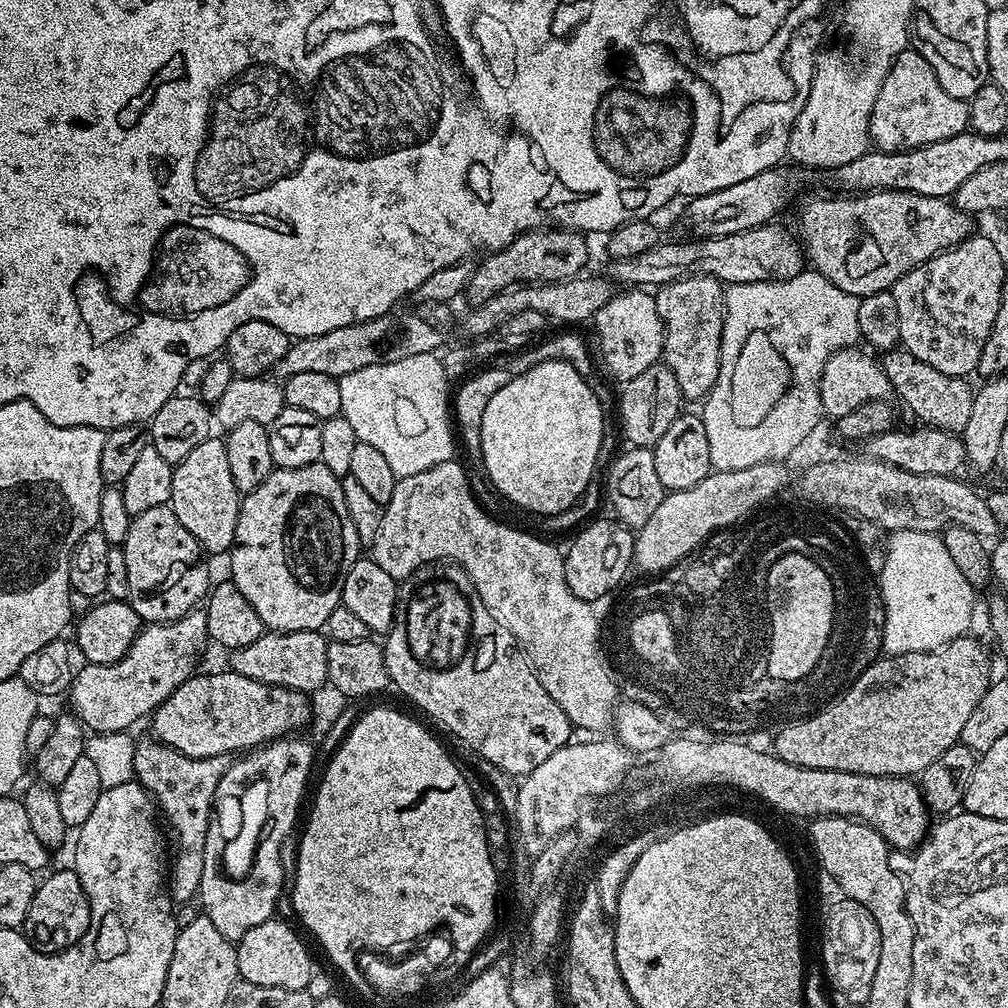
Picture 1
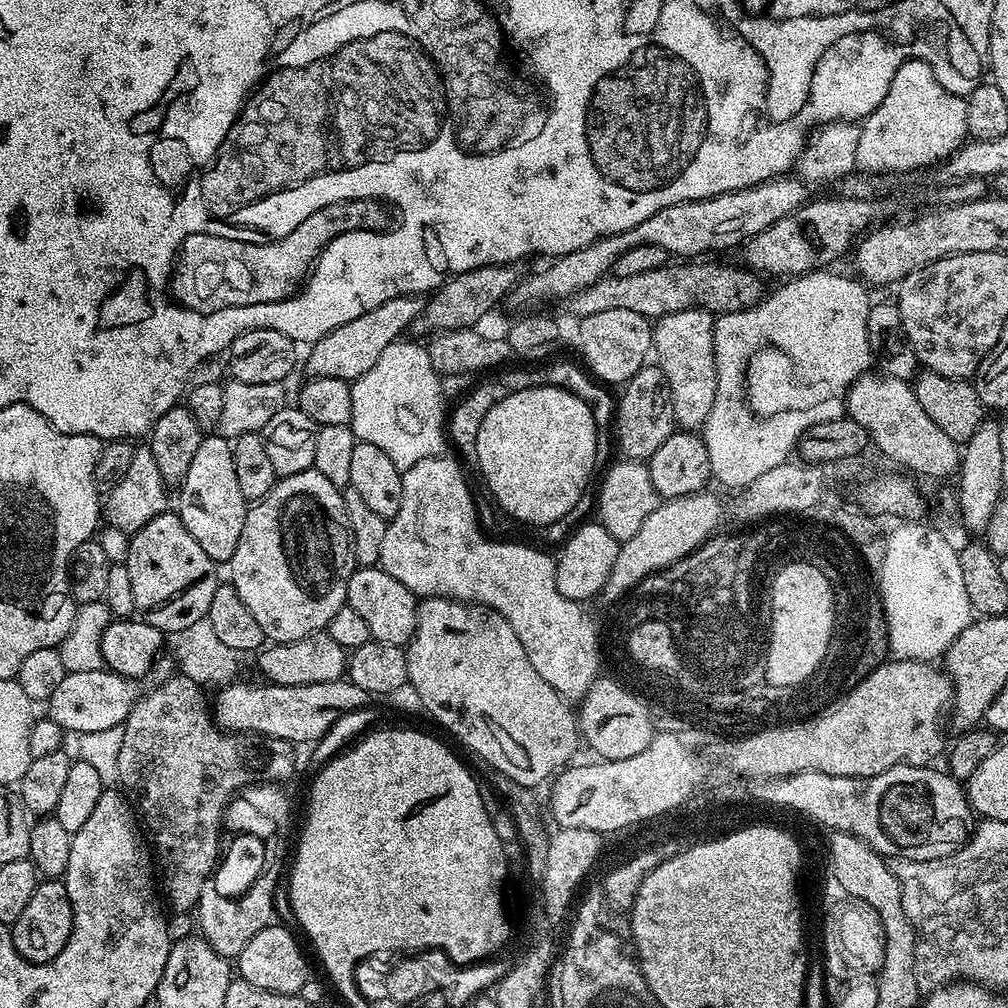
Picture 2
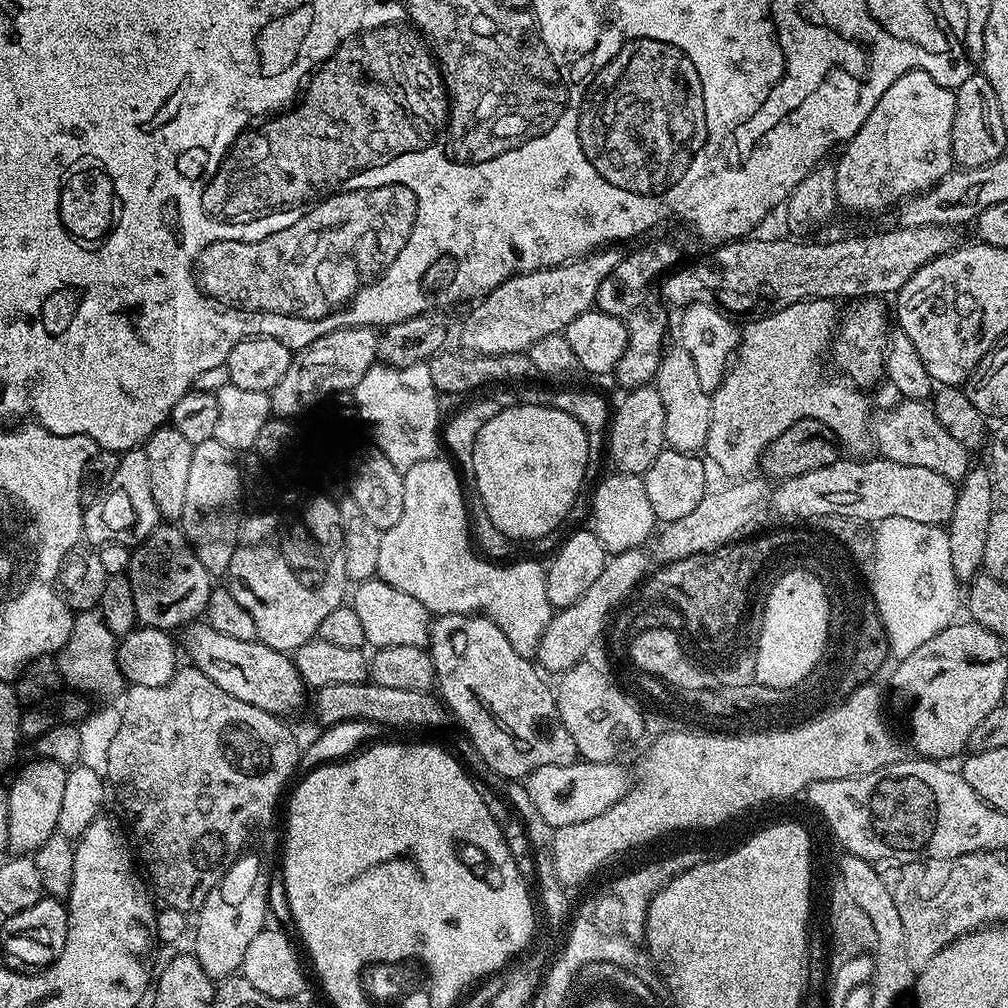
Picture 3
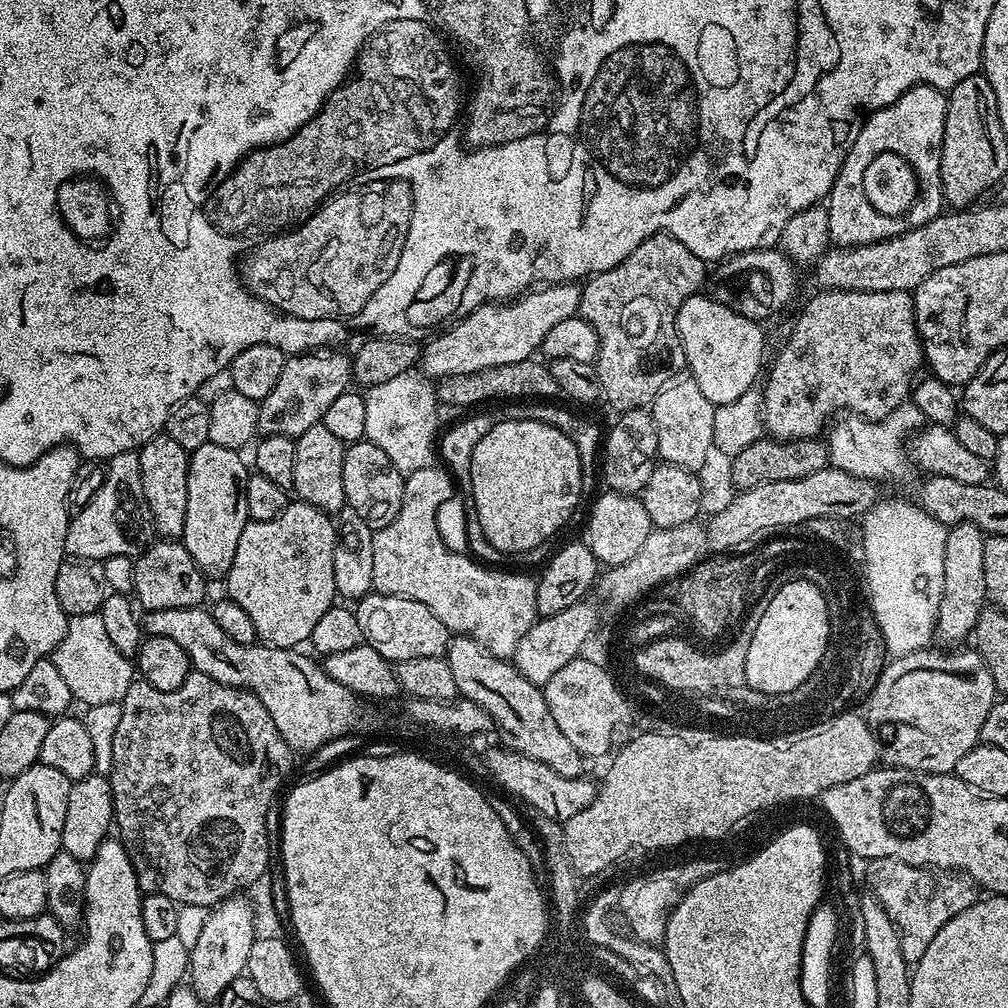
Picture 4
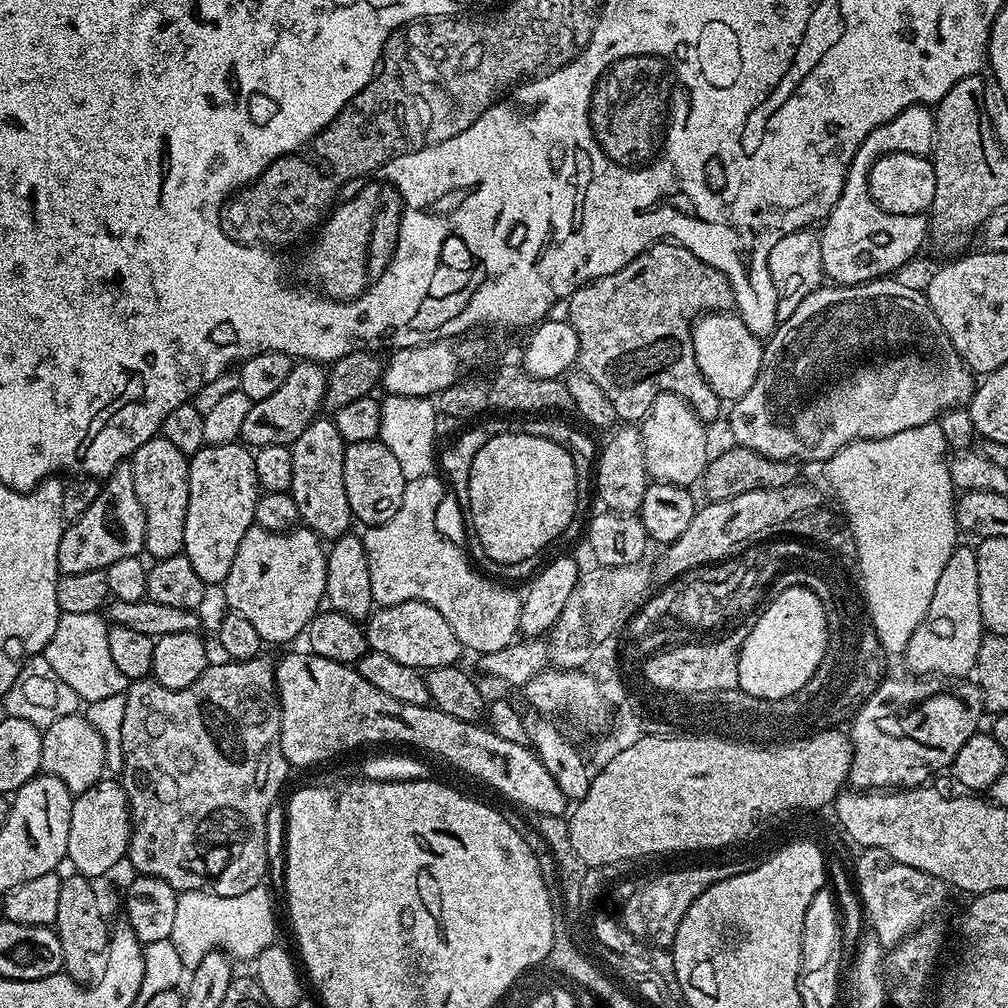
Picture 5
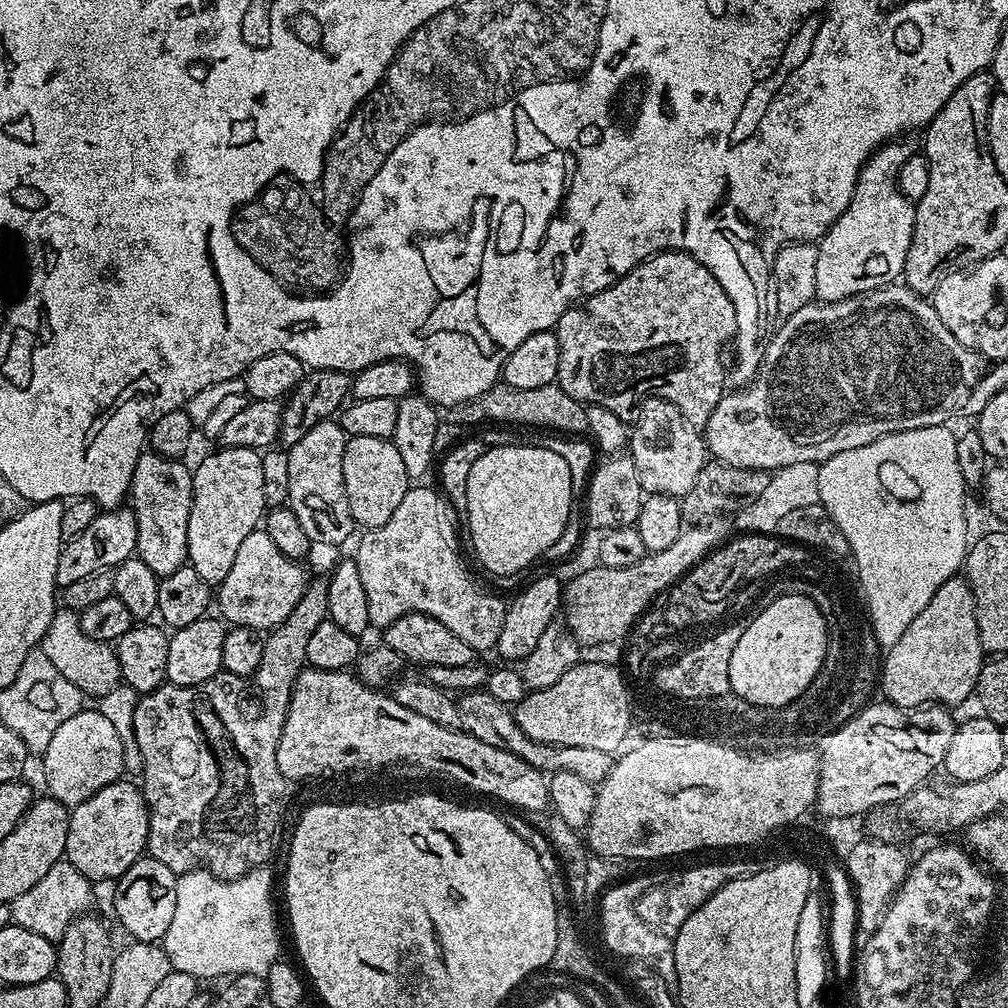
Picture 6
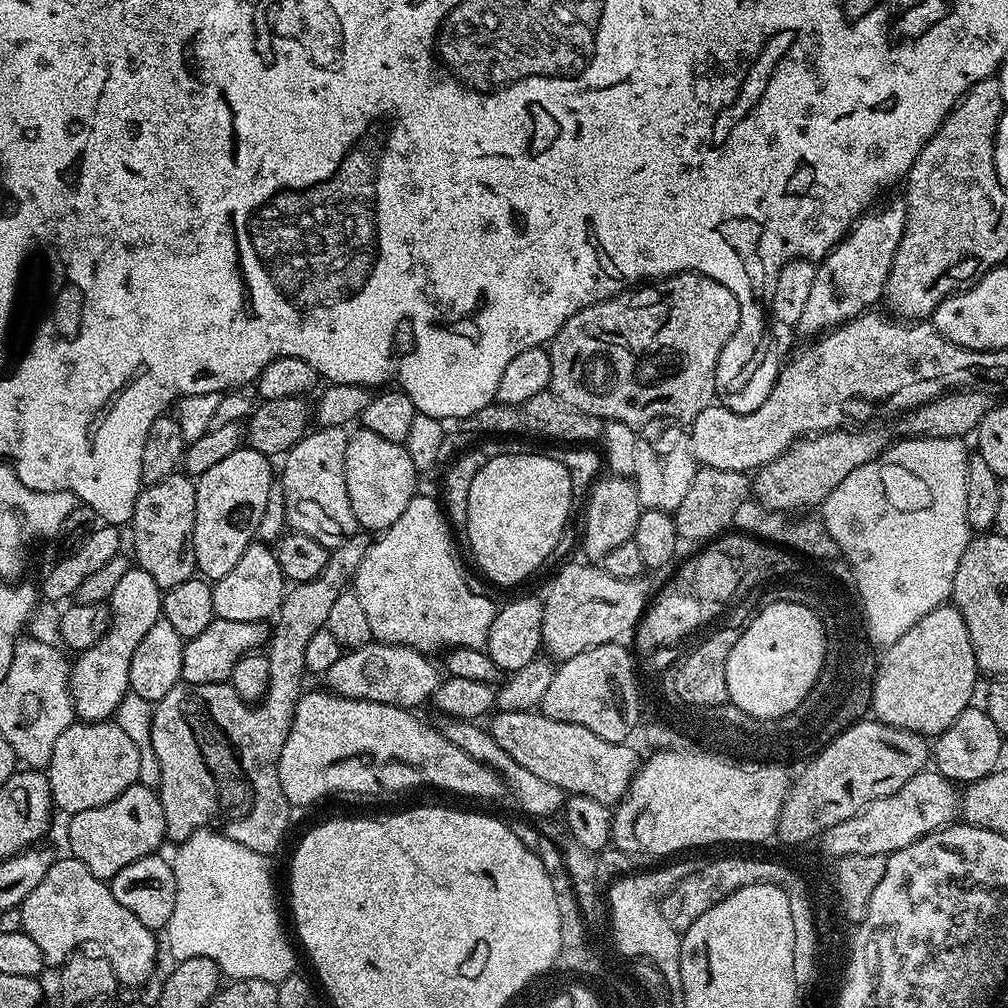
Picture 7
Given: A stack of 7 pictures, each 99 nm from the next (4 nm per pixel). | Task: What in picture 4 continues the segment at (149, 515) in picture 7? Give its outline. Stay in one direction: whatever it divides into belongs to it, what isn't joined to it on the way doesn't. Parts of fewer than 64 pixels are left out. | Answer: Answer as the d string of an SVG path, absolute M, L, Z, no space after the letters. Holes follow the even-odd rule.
M166 434L150 438L150 442L142 445L138 451L142 466L142 494L146 494L146 506L150 510L153 529L164 538L183 537L190 453Z

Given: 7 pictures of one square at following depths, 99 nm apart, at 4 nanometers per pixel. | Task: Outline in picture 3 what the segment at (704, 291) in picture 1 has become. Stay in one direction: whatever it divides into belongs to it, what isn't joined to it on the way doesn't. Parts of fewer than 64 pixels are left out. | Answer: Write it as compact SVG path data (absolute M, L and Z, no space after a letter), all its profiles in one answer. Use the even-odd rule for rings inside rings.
M681 346L665 347L656 371L654 387L662 394L662 406L666 410L665 445L679 452L699 453L708 443L712 397L706 390L702 390L697 367L686 349Z

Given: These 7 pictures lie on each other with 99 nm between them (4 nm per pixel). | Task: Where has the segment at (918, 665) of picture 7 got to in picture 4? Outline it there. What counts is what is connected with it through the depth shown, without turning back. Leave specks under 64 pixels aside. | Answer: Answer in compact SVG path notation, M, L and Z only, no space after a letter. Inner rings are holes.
M953 524L948 528L946 554L942 562L942 602L938 606L935 631L937 637L941 636L948 643L945 645L955 645L952 643L955 640L962 639L963 636L971 637L978 622L978 614L986 607L986 601L988 600L986 594L986 570L982 567L982 550L984 549L985 539L986 533L973 524Z

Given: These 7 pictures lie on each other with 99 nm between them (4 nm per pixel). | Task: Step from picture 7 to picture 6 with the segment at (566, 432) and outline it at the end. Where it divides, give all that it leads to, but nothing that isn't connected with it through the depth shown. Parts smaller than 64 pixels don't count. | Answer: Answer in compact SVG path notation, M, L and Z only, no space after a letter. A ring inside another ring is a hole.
M497 382L490 390L486 390L486 394L482 394L478 398L474 398L470 402L466 402L465 404L453 404L451 408L447 409L446 416L448 416L448 420L452 424L480 424L484 419L493 420L496 424L525 424L528 428L548 428L544 430L551 430L556 434L584 434L587 433L588 430L588 410L585 405L581 404L579 400L575 400L574 398L570 398L570 394L566 394L566 390L562 390L560 385L553 382L551 384L547 384L546 386L538 386L538 390L518 390L517 388L512 388L509 384L505 384L503 382Z

